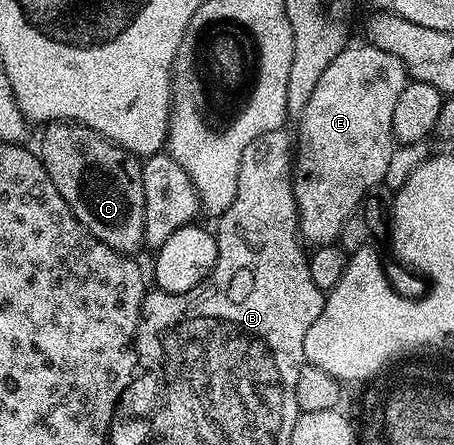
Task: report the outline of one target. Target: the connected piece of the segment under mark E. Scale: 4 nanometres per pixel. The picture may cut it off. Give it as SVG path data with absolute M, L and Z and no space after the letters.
M349 44L334 56L330 68L318 79L310 104L298 116L300 127L294 130L292 187L300 217L300 236L312 248L330 246L339 239L348 217L361 209L364 194L370 193L392 166L394 108L402 88L410 81L408 70L398 56L390 56L390 52L382 52L382 48L371 44L363 45Z

